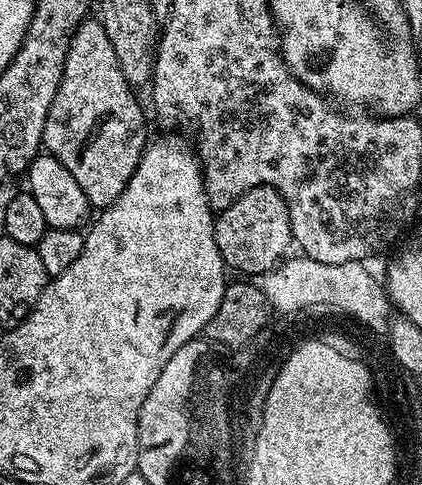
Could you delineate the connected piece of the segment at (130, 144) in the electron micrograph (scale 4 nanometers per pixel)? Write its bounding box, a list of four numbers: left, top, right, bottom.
[42,17,149,208]

